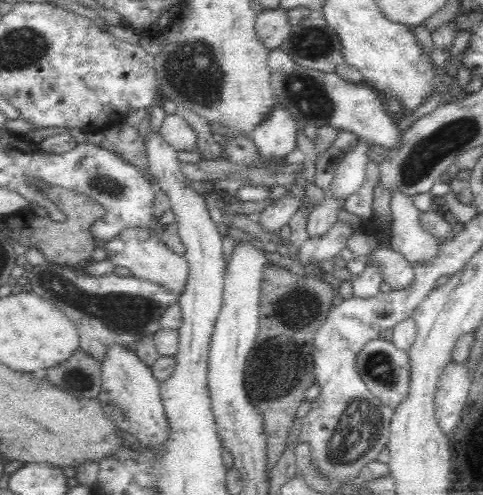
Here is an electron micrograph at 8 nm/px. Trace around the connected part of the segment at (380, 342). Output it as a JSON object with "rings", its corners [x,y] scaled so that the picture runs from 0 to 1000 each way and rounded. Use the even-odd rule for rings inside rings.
{"rings":[[[783,679],[754,695],[754,703],[737,719],[737,745],[762,788],[807,824],[820,824],[832,808],[845,804],[851,772],[847,709],[820,703],[812,689]]]}

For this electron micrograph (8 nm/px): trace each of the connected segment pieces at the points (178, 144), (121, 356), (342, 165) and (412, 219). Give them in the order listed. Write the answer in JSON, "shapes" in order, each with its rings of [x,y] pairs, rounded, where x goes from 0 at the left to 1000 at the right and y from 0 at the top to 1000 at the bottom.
{"shapes":[[[[362,228],[344,234],[329,273],[366,307],[402,307],[408,301],[406,267],[387,251],[381,238],[366,234]]],[[[228,693],[222,699],[217,721],[209,731],[209,790],[201,800],[217,838],[244,867],[267,873],[284,885],[290,899],[311,903],[311,907],[329,907],[350,875],[348,851],[331,804],[329,772],[319,764],[311,743],[286,723],[282,709],[265,705],[261,697]]],[[[745,281],[745,287],[725,307],[712,311],[696,339],[679,382],[696,402],[708,406],[708,412],[725,392],[733,392],[754,372],[760,331],[764,329],[760,313],[768,293],[768,287]]],[[[812,388],[807,420],[814,436],[810,503],[832,511],[853,533],[892,523],[907,505],[911,491],[903,479],[894,479],[870,459],[867,432],[872,428],[857,416],[853,398],[830,388]]]]}

